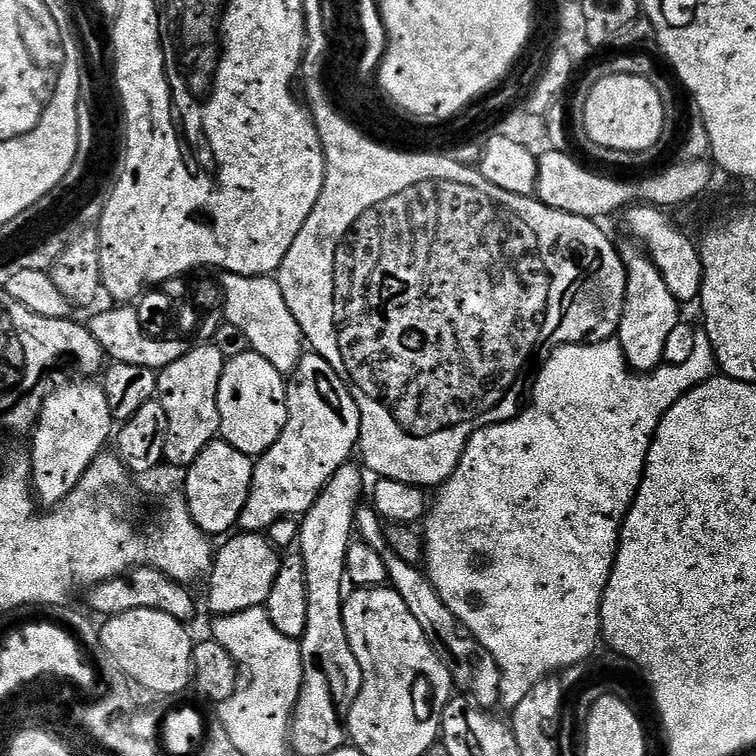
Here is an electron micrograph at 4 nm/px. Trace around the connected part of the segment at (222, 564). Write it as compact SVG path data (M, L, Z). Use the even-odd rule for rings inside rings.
M258 532L232 534L224 542L221 548L219 545L215 549L210 575L207 577L211 615L216 618L233 616L251 608L265 607L270 590L274 590L274 578L278 578L281 553L268 541L267 535Z

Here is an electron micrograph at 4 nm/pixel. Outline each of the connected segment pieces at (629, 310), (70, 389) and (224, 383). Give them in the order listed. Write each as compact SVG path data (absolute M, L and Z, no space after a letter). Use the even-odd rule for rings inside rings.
M643 247L620 248L620 256L626 266L626 298L620 319L620 329L616 331L615 339L620 341L620 348L629 368L639 374L653 372L664 363L664 351L670 330L681 323L682 305L679 300L670 294L670 286L662 278L656 263Z
M96 382L84 383L88 384L64 384L48 397L45 395L40 405L40 414L31 433L30 463L32 490L41 505L61 504L113 439L114 419L103 387Z
M248 351L238 358L225 360L222 378L218 382L219 439L225 440L234 450L253 458L262 455L286 426L288 417L288 385L285 373L274 370L262 354Z

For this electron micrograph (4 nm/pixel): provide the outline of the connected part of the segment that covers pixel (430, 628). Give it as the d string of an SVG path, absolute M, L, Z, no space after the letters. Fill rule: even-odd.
M375 507L357 508L355 531L359 539L366 542L366 546L374 546L374 550L382 552L382 562L386 562L388 571L388 584L400 595L402 602L406 602L410 614L418 618L418 626L422 626L422 634L426 634L430 646L434 646L434 654L438 654L446 670L450 670L453 685L459 691L461 688L464 691L461 693L478 707L485 710L495 709L495 704L499 705L502 700L502 677L498 662L494 662L494 654L490 654L490 650L486 650L486 646L482 646L482 642L473 638L468 629L460 625L458 618L450 614L450 606L442 602L436 587L416 564L398 558L396 552L389 550L388 534L382 523L382 517Z

